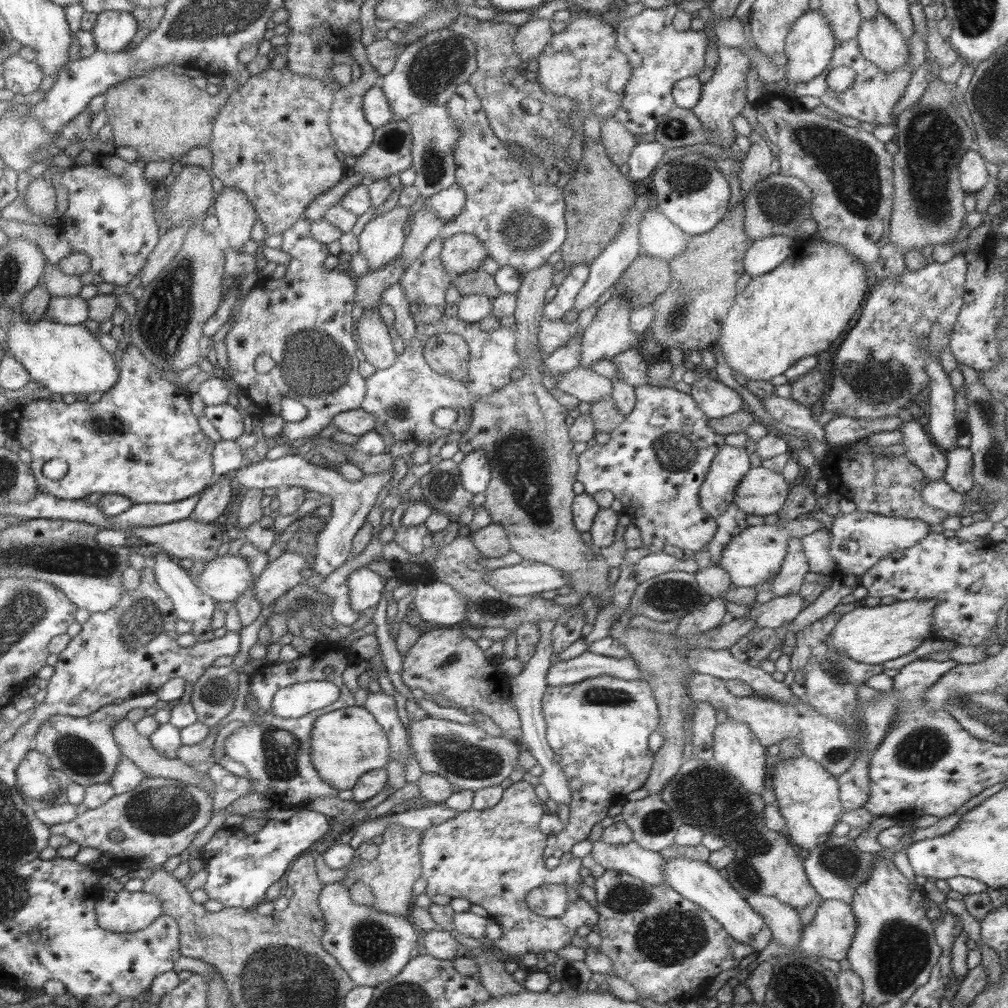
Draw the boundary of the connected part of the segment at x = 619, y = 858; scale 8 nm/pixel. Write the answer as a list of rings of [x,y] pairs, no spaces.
[[[597,838],[592,842],[588,856],[599,870],[621,871],[649,886],[659,886],[665,884],[665,880],[662,880],[664,859],[660,853],[644,849],[633,840],[627,844],[607,844]]]

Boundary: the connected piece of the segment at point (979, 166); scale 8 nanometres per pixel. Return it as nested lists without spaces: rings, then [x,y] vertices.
[[[971,148],[963,153],[958,166],[958,179],[960,187],[965,192],[976,193],[987,182],[987,168],[985,168],[984,158],[977,151]]]

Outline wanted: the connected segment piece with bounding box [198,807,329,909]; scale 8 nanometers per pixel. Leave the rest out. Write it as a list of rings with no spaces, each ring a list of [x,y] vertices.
[[[303,807],[289,820],[266,820],[264,826],[254,834],[244,834],[237,827],[222,826],[198,851],[202,868],[207,872],[202,887],[207,900],[215,900],[225,908],[255,909],[258,904],[265,902],[265,892],[269,886],[285,876],[286,869],[303,850],[324,839],[327,830],[329,822],[323,814]]]

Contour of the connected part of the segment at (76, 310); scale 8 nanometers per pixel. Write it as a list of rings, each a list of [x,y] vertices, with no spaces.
[[[77,295],[51,297],[45,316],[61,324],[82,324],[88,318],[87,304]]]

